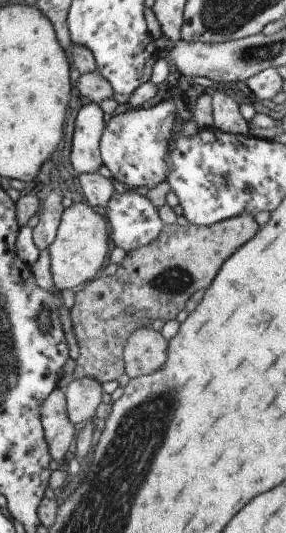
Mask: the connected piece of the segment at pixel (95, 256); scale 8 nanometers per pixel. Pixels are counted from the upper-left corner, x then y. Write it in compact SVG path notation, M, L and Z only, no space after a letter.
M78 203L65 209L61 216L55 239L48 247L54 285L59 290L77 290L97 278L109 255L108 220L96 213L89 204Z

